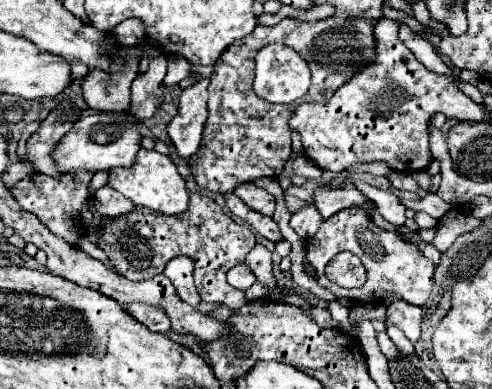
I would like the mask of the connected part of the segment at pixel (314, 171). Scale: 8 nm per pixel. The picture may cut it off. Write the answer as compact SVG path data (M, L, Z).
M300 156L292 162L292 168L296 174L302 174L306 178L320 178L322 176L322 170L316 168L316 164L312 164L310 160L306 160L306 156Z

